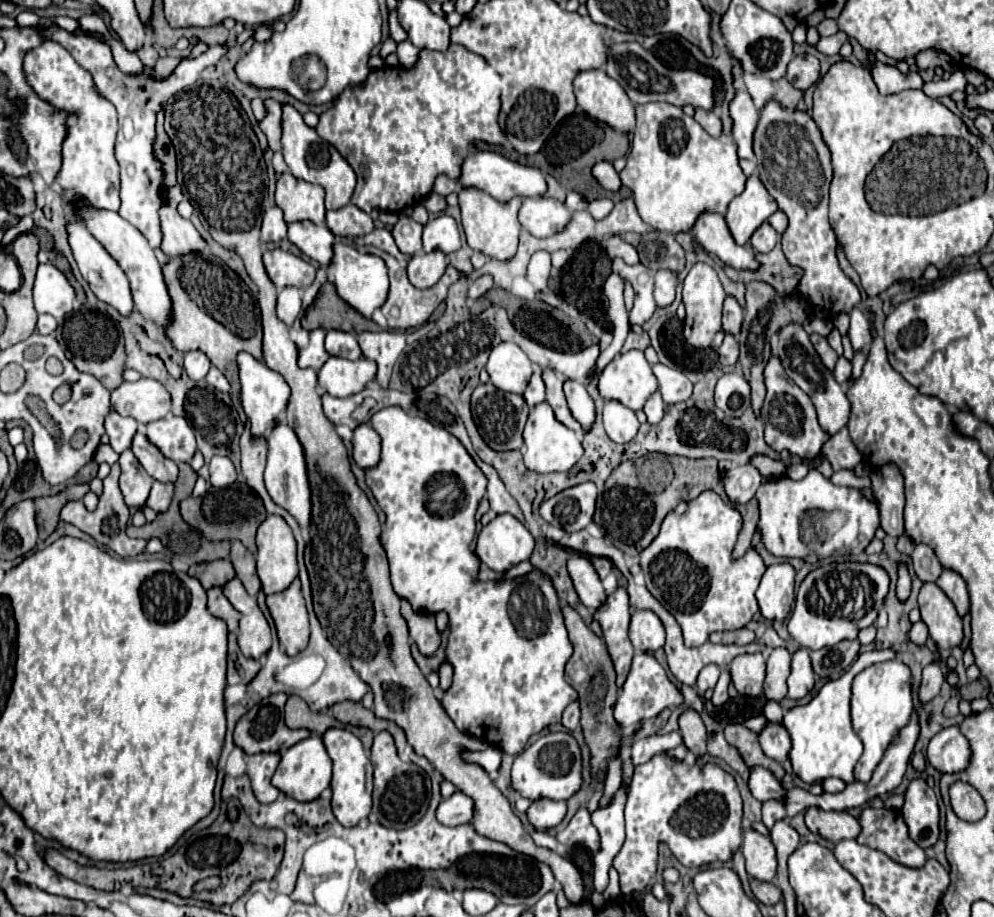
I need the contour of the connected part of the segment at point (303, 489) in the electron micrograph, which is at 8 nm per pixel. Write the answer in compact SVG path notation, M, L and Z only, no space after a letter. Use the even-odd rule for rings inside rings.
M278 420L268 436L268 466L264 472L264 480L272 500L278 506L286 508L298 520L300 526L308 526L312 504L310 504L310 490L308 490L308 474L304 466L304 450L300 450L300 442L294 430L284 420Z

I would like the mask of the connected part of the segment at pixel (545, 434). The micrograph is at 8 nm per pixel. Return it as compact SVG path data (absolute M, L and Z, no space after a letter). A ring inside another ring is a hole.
M542 402L540 406L530 410L526 428L524 428L524 464L534 472L566 472L570 470L580 456L584 454L580 438L576 432L568 430L564 424L556 422L552 408Z

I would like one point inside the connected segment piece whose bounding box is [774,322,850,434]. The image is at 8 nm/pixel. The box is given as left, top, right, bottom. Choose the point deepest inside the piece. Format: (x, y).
(793, 347)

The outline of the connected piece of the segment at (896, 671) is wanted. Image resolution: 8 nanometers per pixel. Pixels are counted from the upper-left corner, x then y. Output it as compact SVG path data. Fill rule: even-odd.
M900 660L874 664L856 674L852 682L852 726L864 742L864 754L860 756L854 776L860 782L872 778L874 768L882 760L886 748L894 742L898 732L910 722L912 716L912 692L910 692L910 668Z

